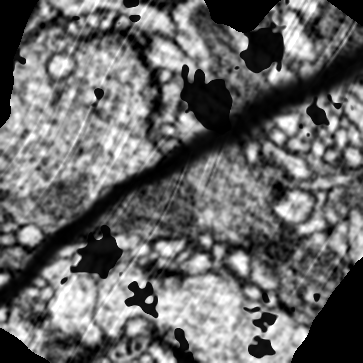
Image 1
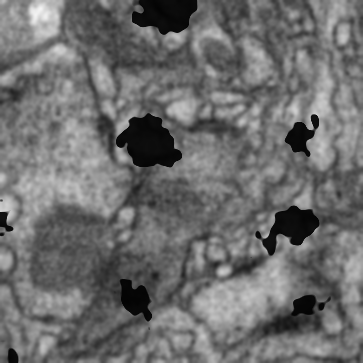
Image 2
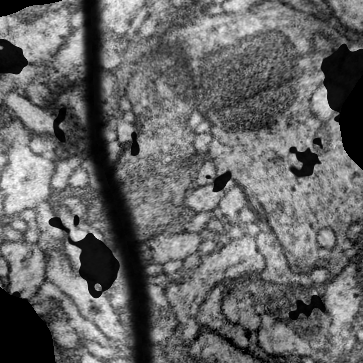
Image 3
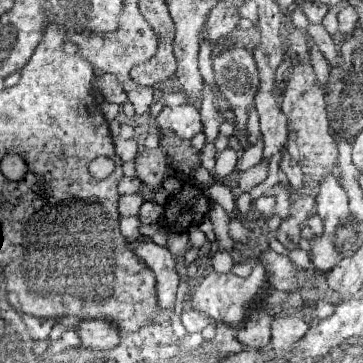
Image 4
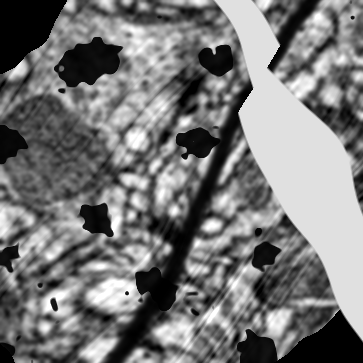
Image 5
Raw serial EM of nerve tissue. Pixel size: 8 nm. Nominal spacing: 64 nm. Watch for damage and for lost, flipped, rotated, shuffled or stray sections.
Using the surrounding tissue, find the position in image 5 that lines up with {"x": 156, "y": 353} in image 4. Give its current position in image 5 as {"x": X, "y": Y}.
{"x": 2, "y": 285}

